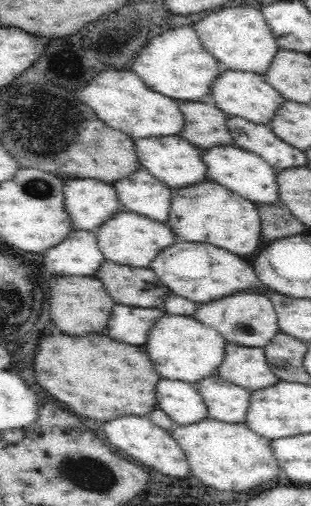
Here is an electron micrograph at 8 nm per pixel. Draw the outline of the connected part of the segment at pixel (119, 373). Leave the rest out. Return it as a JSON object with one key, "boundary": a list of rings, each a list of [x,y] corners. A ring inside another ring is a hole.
{"boundary":[[[53,334],[35,350],[35,380],[53,398],[67,404],[78,416],[107,422],[125,414],[147,415],[157,407],[155,388],[160,376],[138,346],[116,341],[109,335]]]}

